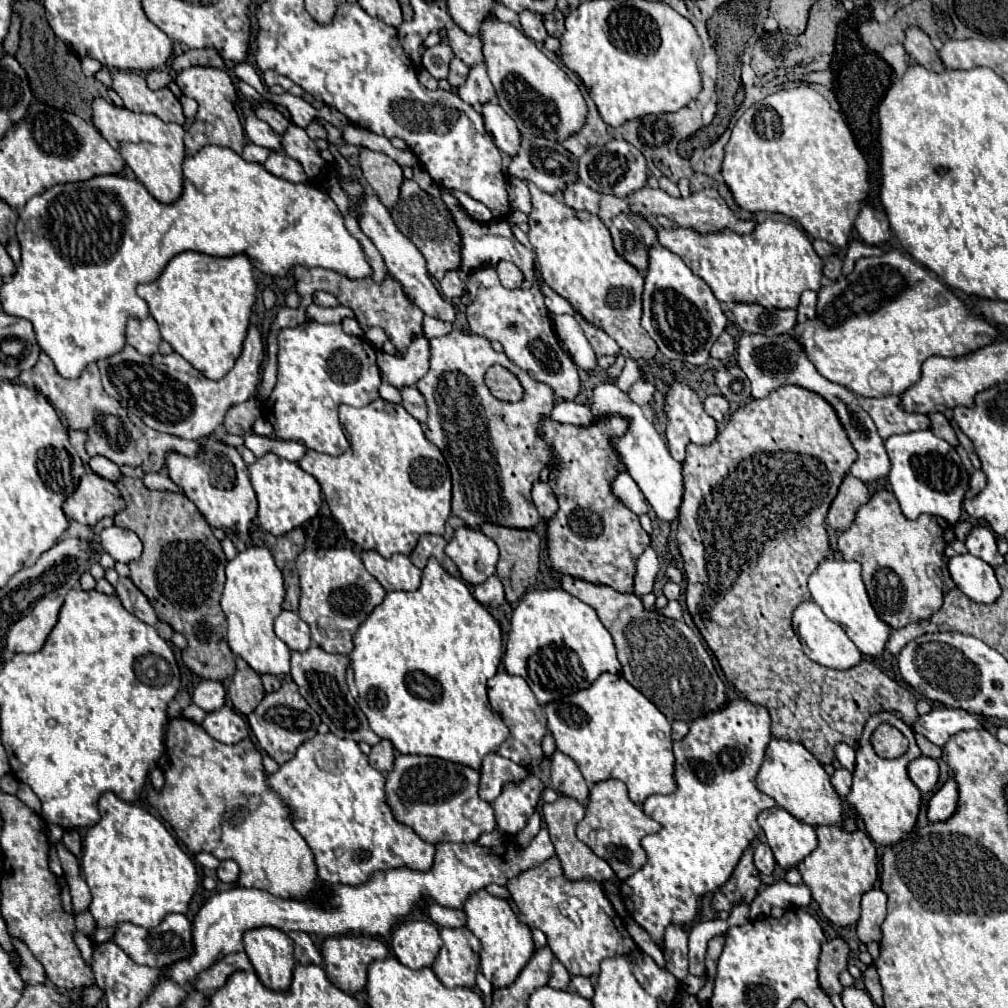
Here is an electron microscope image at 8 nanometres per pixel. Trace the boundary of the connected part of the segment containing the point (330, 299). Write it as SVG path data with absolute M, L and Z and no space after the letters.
M316 292L314 294L314 304L324 306L324 308L334 308L334 306L338 306L338 300L328 292Z

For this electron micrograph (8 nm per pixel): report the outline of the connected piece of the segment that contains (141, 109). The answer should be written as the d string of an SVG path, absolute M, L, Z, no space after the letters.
M114 70L112 72L114 90L122 98L124 106L138 114L154 114L164 122L176 122L184 124L184 114L178 98L168 90L150 90L146 86L146 80L138 72L124 72Z

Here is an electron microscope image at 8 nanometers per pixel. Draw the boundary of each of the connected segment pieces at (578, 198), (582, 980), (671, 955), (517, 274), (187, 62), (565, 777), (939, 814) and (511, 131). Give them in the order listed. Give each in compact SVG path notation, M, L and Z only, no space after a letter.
M580 180L564 190L564 200L574 210L586 210L590 214L598 214L598 194Z
M572 976L572 982L570 982L570 988L572 992L584 996L584 998L592 998L594 996L594 986L590 982L590 978L586 976Z
M670 924L666 928L662 952L664 952L666 968L678 980L684 980L688 976L688 932L682 926Z
M498 262L498 266L496 266L496 272L498 272L498 276L500 276L500 282L502 282L502 286L504 288L520 288L520 284L522 284L522 280L524 280L524 276L522 276L522 272L516 268L516 264L512 264L512 262Z
M212 48L206 50L186 50L182 56L172 60L172 70L180 72L190 66L212 66L212 68L224 68L224 60L220 54Z
M554 752L552 756L552 788L558 794L570 796L582 804L588 800L588 784L574 764L572 758L568 758L562 752Z
M950 778L930 800L928 806L928 820L930 822L944 822L948 820L948 816L954 814L956 810L956 802L958 802L958 788L954 778Z
M494 102L482 106L482 116L484 116L486 132L494 138L496 146L506 156L514 158L520 148L520 132L516 128L516 122Z

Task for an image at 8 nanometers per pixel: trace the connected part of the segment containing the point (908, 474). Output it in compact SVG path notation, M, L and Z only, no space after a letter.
M930 430L890 436L886 440L886 450L892 462L888 482L900 502L902 514L910 520L916 520L918 514L932 514L956 524L962 516L964 492L968 490L968 474L958 452Z

